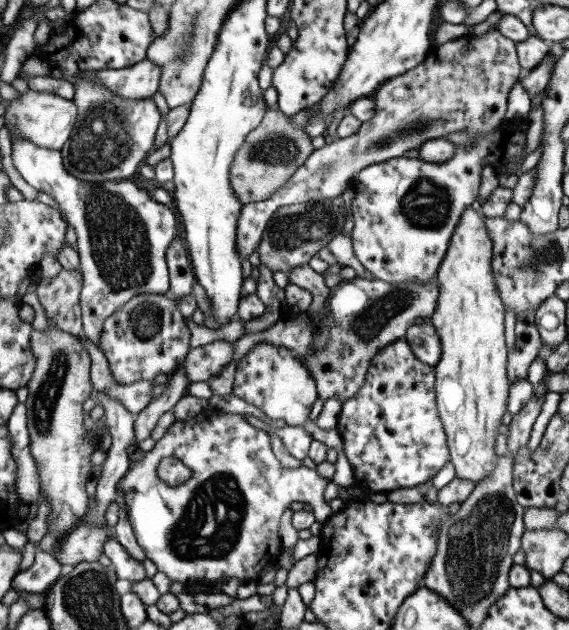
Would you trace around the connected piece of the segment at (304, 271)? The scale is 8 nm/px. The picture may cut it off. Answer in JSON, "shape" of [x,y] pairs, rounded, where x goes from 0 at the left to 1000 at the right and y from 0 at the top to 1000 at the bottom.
{"shape":[[[540,419],[517,424],[506,433],[506,449],[522,452],[529,459],[538,459],[548,468],[548,479],[543,483],[540,495],[552,498],[557,503],[557,510],[564,510],[573,498],[569,487],[575,470],[578,468],[578,459],[571,454],[564,435],[550,430]]]}

